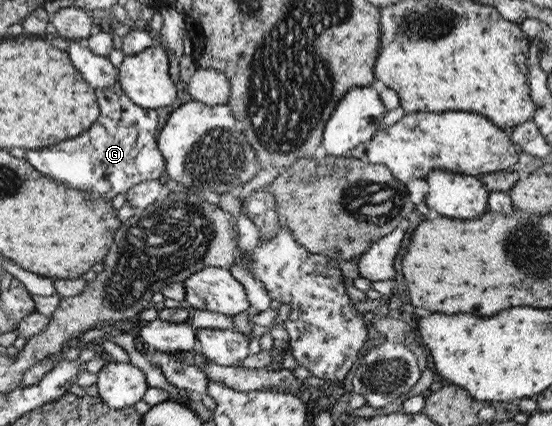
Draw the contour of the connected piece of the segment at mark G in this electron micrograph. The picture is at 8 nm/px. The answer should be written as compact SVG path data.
M118 81L94 91L99 106L97 119L78 136L52 146L26 150L24 158L40 174L60 182L60 186L98 194L110 202L116 194L144 181L161 180L164 161L157 149L158 114L154 109L136 106L122 92Z

